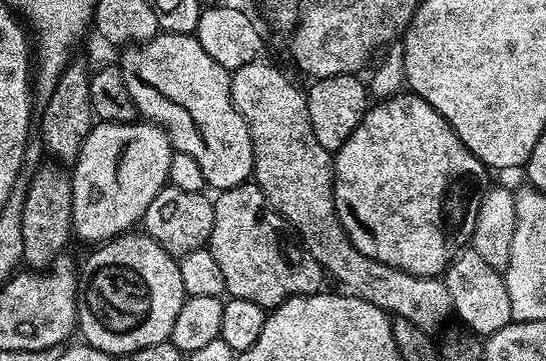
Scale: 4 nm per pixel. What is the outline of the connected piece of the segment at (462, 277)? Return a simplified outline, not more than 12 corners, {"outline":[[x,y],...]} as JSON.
{"outline":[[463,251],[444,280],[475,335],[514,320],[506,278]]}

